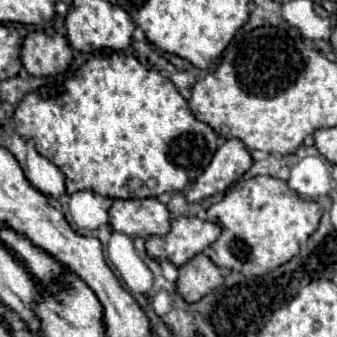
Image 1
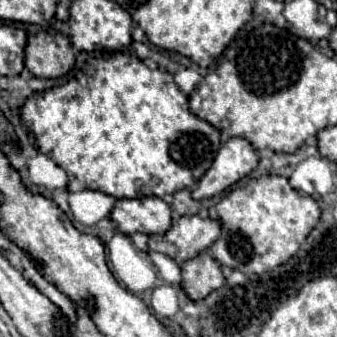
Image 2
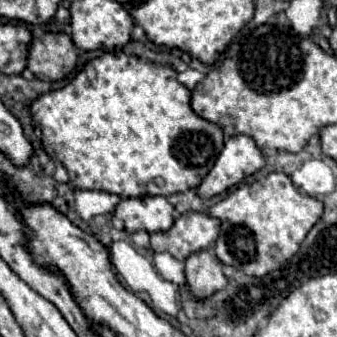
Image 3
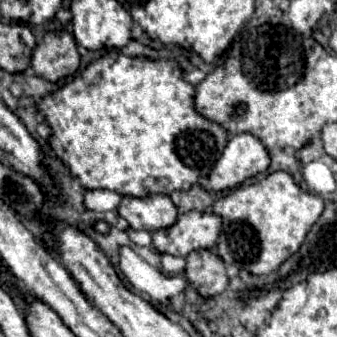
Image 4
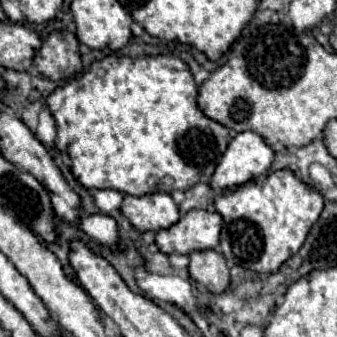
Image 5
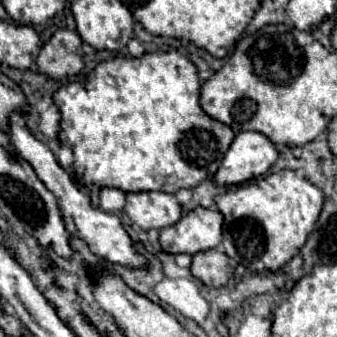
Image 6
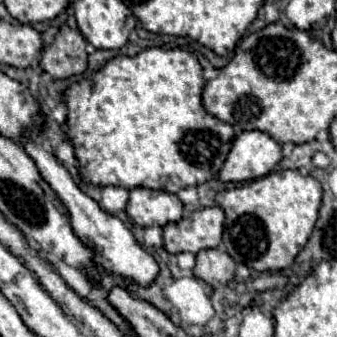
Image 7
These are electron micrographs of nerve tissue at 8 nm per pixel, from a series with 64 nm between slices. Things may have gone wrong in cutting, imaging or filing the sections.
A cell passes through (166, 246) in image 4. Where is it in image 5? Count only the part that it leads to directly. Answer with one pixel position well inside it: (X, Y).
(199, 229)

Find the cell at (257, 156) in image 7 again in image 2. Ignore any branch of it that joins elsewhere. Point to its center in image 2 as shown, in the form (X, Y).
(236, 158)

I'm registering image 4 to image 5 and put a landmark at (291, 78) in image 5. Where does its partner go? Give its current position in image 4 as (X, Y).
(291, 78)

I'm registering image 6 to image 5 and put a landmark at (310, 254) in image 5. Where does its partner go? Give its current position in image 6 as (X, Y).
(310, 254)

